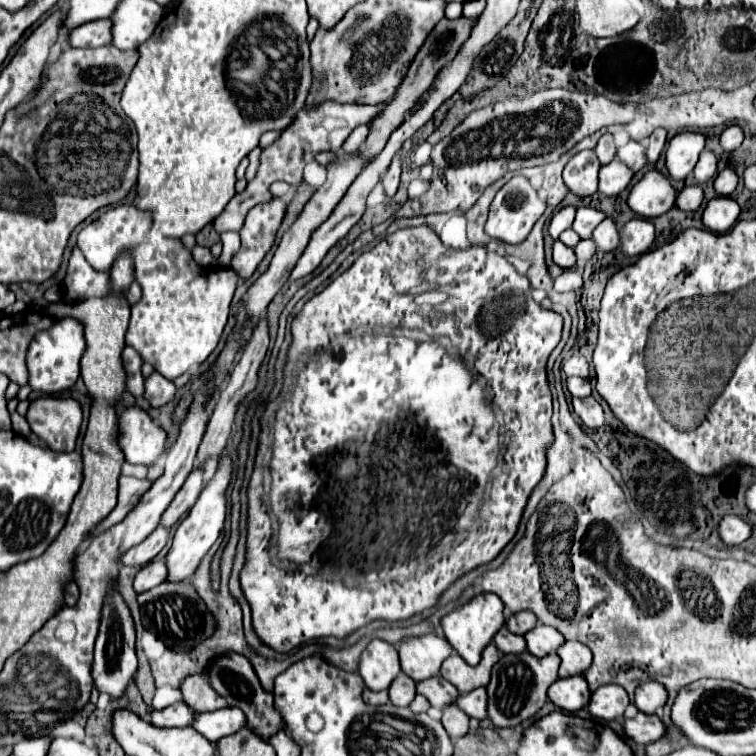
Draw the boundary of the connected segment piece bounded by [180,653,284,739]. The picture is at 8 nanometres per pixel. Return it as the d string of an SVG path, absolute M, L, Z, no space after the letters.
M226 653L220 657L214 657L206 671L202 675L186 677L186 681L180 687L184 703L190 705L194 711L216 711L224 707L238 707L246 715L246 727L254 733L258 733L262 739L270 739L270 735L284 729L282 715L274 707L272 693L264 691L250 661L244 655L238 653Z

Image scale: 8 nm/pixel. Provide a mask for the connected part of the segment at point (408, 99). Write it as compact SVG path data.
M460 17L460 19L454 19L454 21L442 19L442 21L434 27L434 31L430 33L430 37L426 39L426 43L422 45L422 49L418 51L416 59L412 61L412 65L410 65L410 69L408 69L408 75L404 77L400 89L396 91L396 95L392 97L392 101L386 103L386 107L382 109L382 113L372 121L372 123L374 123L374 129L370 131L366 143L360 147L362 153L366 153L366 155L372 159L374 155L378 155L378 151L384 149L384 145L386 145L386 141L388 141L388 137L390 137L390 133L392 133L398 125L402 125L406 113L408 113L408 111L414 107L414 103L428 91L428 87L432 85L432 81L434 81L434 77L438 75L438 71L440 71L444 65L448 65L448 63L456 57L456 53L458 53L460 47L464 45L466 37L470 37L470 31L472 31L472 27L474 27L476 21L478 21L478 19L468 19L468 17Z

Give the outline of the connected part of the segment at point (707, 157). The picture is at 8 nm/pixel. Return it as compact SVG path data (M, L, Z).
M704 149L700 153L700 161L696 163L696 167L694 167L692 173L694 173L694 177L696 177L698 183L704 183L704 181L708 181L708 179L712 179L716 175L716 167L718 167L716 155L710 149Z

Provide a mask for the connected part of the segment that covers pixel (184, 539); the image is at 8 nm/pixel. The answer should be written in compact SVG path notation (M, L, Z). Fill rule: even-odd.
M222 457L220 465L216 469L214 479L202 491L202 495L198 497L196 505L190 509L188 517L178 525L174 541L172 541L172 547L170 547L168 555L166 555L166 569L168 569L166 581L168 583L180 583L180 581L190 579L194 575L198 563L206 555L206 551L214 545L214 541L222 533L224 519L226 519L226 497L224 497L224 491L230 485L230 475L232 475L232 459L230 457Z

